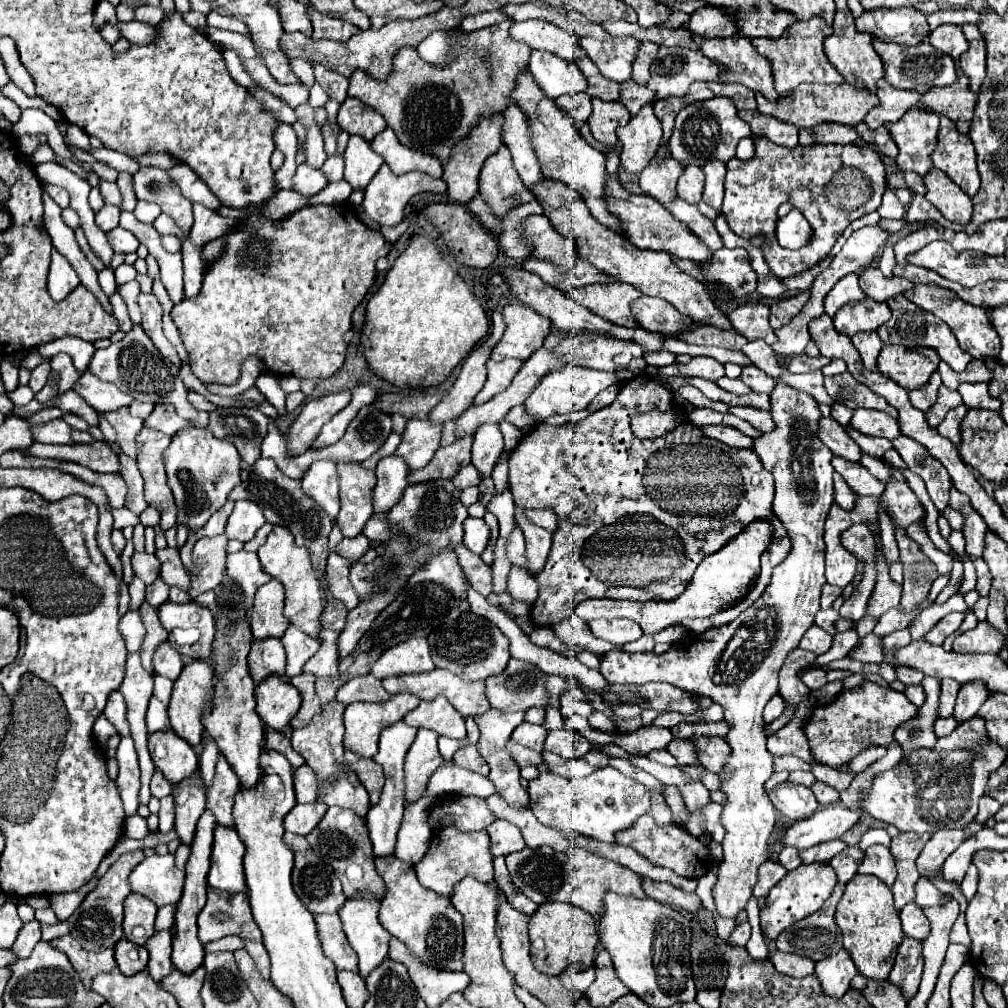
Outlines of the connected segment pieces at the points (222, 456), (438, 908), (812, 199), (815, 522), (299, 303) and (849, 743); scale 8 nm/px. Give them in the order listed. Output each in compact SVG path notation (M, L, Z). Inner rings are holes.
M183 429L173 435L163 457L169 487L177 501L177 521L187 523L193 531L203 527L207 519L225 505L227 495L237 485L241 475L241 457L233 443L217 439L209 429Z
M395 855L393 857L375 857L375 865L377 865L377 873L381 873L385 885L387 885L387 895L381 901L381 913L379 913L379 921L381 925L399 941L403 941L419 959L423 959L429 965L435 965L439 969L447 969L447 971L463 971L463 963L461 963L461 955L463 955L463 917L461 913L457 913L451 905L451 901L439 893L433 893L431 889L425 889L423 885L419 885L417 875L413 865L399 861Z
M765 137L755 139L755 155L747 161L741 161L733 157L733 161L727 161L727 175L725 175L725 203L723 203L723 215L735 231L735 235L743 239L751 237L765 237L767 245L763 247L765 261L769 269L777 277L791 277L797 275L815 263L819 263L835 245L835 241L841 235L841 217L853 221L865 213L875 211L881 205L881 197L887 189L885 181L885 165L879 157L869 147L859 147L859 145L811 145L811 147L781 147L773 145L773 141L765 141ZM841 167L857 167L859 171L865 173L869 183L873 185L873 197L865 203L865 207L845 213L841 209L831 209L827 213L827 197L825 197L825 185L833 179L833 175ZM781 203L791 203L795 209L799 209L809 223L813 225L815 239L797 249L797 251L787 251L781 249L779 243L775 241L775 209Z
M777 381L775 391L771 393L771 413L775 419L777 429L771 433L762 434L757 439L753 439L753 451L759 455L763 467L773 473L775 477L775 501L773 501L773 515L785 525L787 535L791 539L791 553L787 559L773 569L773 579L761 599L753 603L747 611L743 611L735 621L709 629L699 635L687 635L681 637L681 641L673 643L673 647L663 653L627 653L621 649L609 651L599 657L599 671L609 683L649 683L649 681L663 681L677 685L687 691L695 691L699 695L705 695L713 699L713 703L723 707L723 719L729 723L729 733L725 735L725 741L731 747L729 761L725 765L725 771L719 773L721 779L721 791L725 795L723 813L721 813L721 825L725 827L725 837L723 837L723 861L717 867L717 883L713 887L713 901L715 909L721 917L725 919L735 919L741 909L745 909L753 885L757 883L757 869L761 863L767 861L767 849L769 849L769 835L775 827L775 807L771 805L767 791L765 791L765 781L773 773L773 755L765 747L765 721L763 721L763 707L767 701L777 695L777 677L779 669L791 649L795 649L805 635L805 631L813 625L813 617L819 611L819 597L821 597L821 587L825 585L825 517L829 513L829 507L833 503L833 467L831 467L831 457L833 453L819 441L817 437L817 423L821 419L821 411L817 409L817 401L801 393L781 381ZM765 607L771 609L771 625L765 627L755 627L757 625L757 609ZM739 637L737 641L749 641L749 645L731 645L731 641Z
M307 205L303 207L301 211L295 211L293 215L281 219L281 221L271 221L267 217L261 217L261 215L251 215L247 219L243 219L243 227L231 235L225 237L227 239L227 251L225 255L215 261L213 265L207 267L205 271L205 277L203 277L203 287L199 291L197 297L193 299L185 299L181 301L179 305L173 307L171 311L171 319L173 323L177 325L179 329L179 335L181 335L181 341L189 353L189 365L193 369L193 375L199 377L199 381L203 383L223 383L223 385L231 385L237 381L239 377L239 371L241 371L241 363L245 361L245 357L249 355L257 355L261 357L261 361L265 363L265 369L267 371L273 371L277 377L281 375L295 375L295 377L301 377L301 379L325 379L325 377L331 377L333 373L337 373L343 365L343 359L345 359L345 351L347 351L347 345L343 341L343 335L351 329L351 313L353 309L363 301L365 293L369 291L369 287L373 285L375 281L375 263L379 257L385 257L389 251L391 251L391 243L385 241L385 237L375 231L375 229L369 229L365 227L365 223L361 223L357 217L355 217L355 211L353 207L349 205ZM253 233L257 233L257 237L265 237L265 241L269 241L269 261L267 259L267 253L265 253L265 243L263 241L253 241L249 245L249 251L253 253L253 261L247 259L247 249L245 245L253 239Z
M865 681L859 689L839 693L833 699L833 703L829 703L829 705L815 705L813 707L813 713L811 713L811 719L809 719L807 727L805 727L805 733L807 733L807 739L809 739L813 757L819 759L821 763L829 765L829 767L839 767L843 763L849 763L855 755L859 755L863 749L867 749L871 745L887 747L893 741L893 731L905 719L911 719L915 715L917 715L917 707L911 701L907 701L907 697L903 693L893 691L889 687L881 687L881 685L871 683L871 681Z

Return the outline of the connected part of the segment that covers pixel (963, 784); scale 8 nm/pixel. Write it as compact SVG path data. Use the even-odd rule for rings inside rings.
M995 741L981 745L979 751L935 751L921 747L911 751L907 761L875 775L871 789L861 797L859 805L877 821L895 825L899 831L915 831L923 835L939 829L963 829L977 815L979 799L987 791L989 773L997 771L1005 761L1005 749Z

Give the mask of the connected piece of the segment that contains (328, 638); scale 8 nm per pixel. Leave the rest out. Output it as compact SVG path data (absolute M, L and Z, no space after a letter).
M321 629L321 649L305 663L305 673L313 673L317 679L337 677L337 637L339 633Z

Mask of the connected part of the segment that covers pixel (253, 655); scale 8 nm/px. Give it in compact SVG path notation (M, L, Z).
M277 637L261 639L251 645L249 673L255 683L263 681L265 677L273 673L277 673L281 679L287 679L285 677L285 649Z

